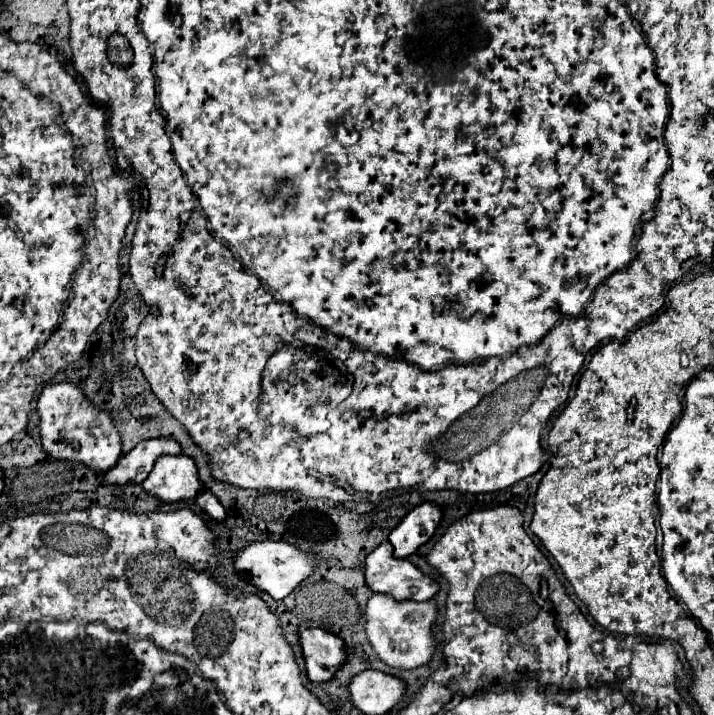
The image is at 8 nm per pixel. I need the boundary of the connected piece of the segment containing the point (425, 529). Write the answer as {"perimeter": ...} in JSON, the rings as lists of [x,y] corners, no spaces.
{"perimeter":[[[422,503],[412,513],[400,521],[400,525],[390,533],[390,543],[394,545],[396,557],[412,555],[420,545],[428,543],[442,521],[442,509],[436,503]]]}

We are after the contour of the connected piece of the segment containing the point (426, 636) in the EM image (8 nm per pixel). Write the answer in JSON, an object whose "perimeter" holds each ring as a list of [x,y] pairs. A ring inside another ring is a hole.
{"perimeter":[[[374,595],[366,607],[366,617],[368,617],[366,635],[376,655],[386,665],[396,669],[416,669],[426,665],[436,651],[436,639],[432,633],[436,615],[438,615],[438,607],[434,599],[416,603],[416,601],[396,601],[390,595]]]}

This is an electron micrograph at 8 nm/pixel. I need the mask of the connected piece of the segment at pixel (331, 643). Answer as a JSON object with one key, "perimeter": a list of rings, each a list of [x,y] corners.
{"perimeter":[[[300,629],[304,661],[310,681],[324,683],[336,677],[336,671],[346,663],[348,651],[344,641],[324,629]]]}

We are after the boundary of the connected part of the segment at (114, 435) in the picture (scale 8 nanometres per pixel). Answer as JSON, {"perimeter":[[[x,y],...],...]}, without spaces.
{"perimeter":[[[76,383],[46,385],[38,399],[42,447],[50,457],[62,461],[82,461],[96,471],[106,471],[116,465],[122,455],[122,439],[108,411],[92,405]]]}

